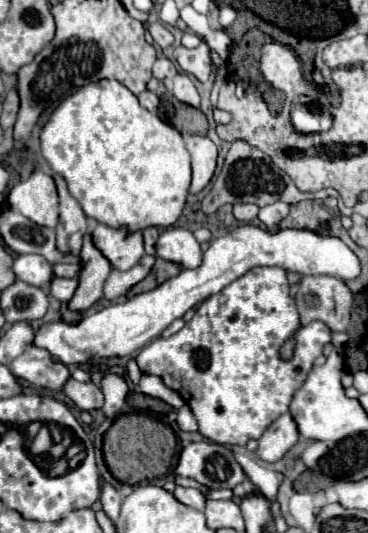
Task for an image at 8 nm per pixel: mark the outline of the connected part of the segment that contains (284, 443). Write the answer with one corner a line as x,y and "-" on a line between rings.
285,413
277,421
273,421
271,427
263,433
263,437
259,439
257,455
263,461
279,461
297,441
299,441
297,423
289,413

